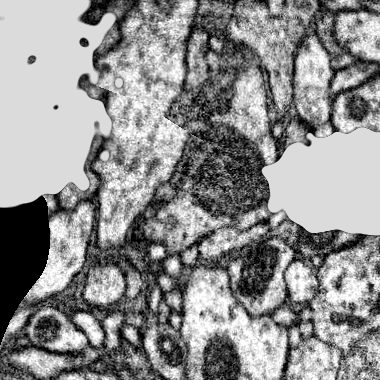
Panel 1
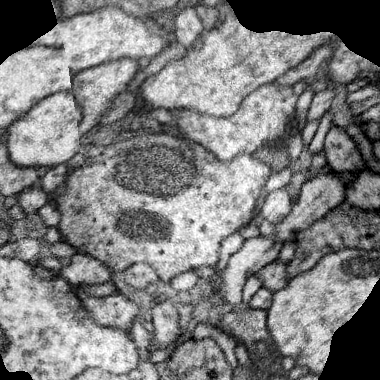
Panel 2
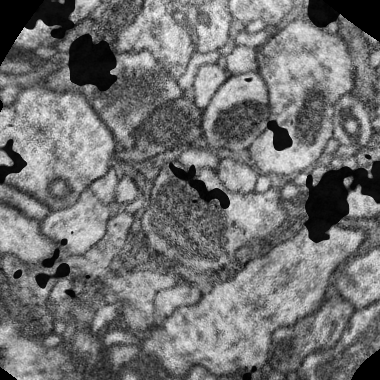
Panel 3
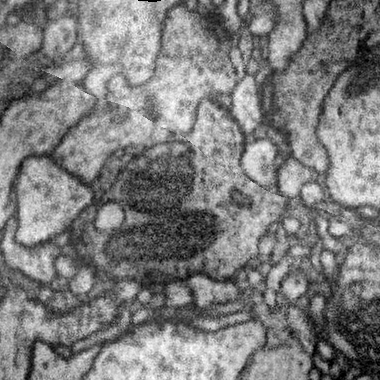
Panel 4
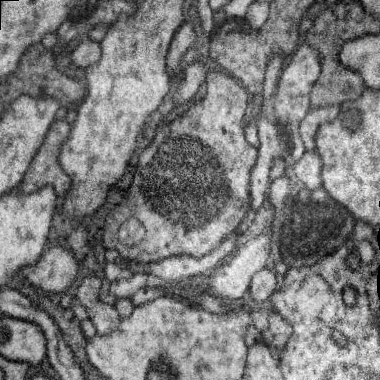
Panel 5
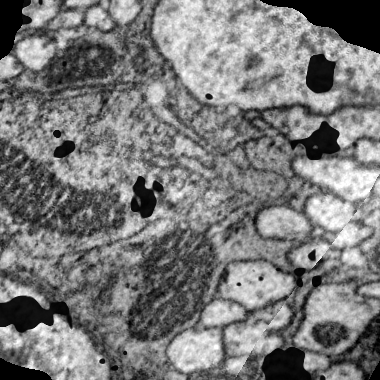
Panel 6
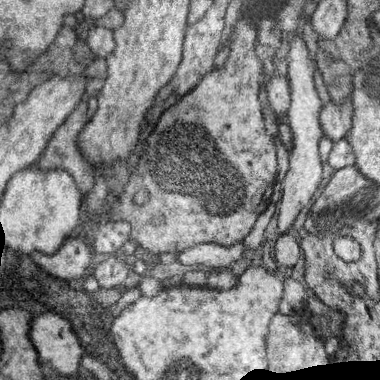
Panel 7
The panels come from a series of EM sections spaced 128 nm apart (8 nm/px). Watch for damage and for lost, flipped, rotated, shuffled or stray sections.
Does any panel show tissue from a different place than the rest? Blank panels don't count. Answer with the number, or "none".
6

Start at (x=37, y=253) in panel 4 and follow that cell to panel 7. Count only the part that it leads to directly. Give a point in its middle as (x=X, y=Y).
(x=71, y=263)

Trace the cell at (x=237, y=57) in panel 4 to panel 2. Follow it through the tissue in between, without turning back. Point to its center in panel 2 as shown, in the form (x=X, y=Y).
(x=282, y=179)

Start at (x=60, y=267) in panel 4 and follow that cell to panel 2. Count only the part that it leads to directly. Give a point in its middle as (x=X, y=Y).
(x=33, y=199)

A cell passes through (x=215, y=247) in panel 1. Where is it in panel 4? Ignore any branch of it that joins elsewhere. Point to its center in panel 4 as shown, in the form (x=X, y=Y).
(x=180, y=294)

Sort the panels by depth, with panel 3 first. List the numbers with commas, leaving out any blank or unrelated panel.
3, 1, 5, 7, 2, 4

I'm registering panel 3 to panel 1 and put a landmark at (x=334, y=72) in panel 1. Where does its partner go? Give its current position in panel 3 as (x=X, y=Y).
(x=46, y=221)

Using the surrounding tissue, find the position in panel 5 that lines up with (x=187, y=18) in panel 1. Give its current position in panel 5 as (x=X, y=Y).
(x=169, y=43)

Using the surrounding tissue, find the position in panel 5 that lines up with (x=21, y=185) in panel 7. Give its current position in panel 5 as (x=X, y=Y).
(x=6, y=193)

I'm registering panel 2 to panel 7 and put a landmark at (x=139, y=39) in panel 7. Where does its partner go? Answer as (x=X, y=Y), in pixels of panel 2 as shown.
(x=217, y=64)

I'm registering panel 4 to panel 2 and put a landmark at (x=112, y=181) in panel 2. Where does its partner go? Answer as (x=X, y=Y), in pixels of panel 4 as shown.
(x=152, y=214)

